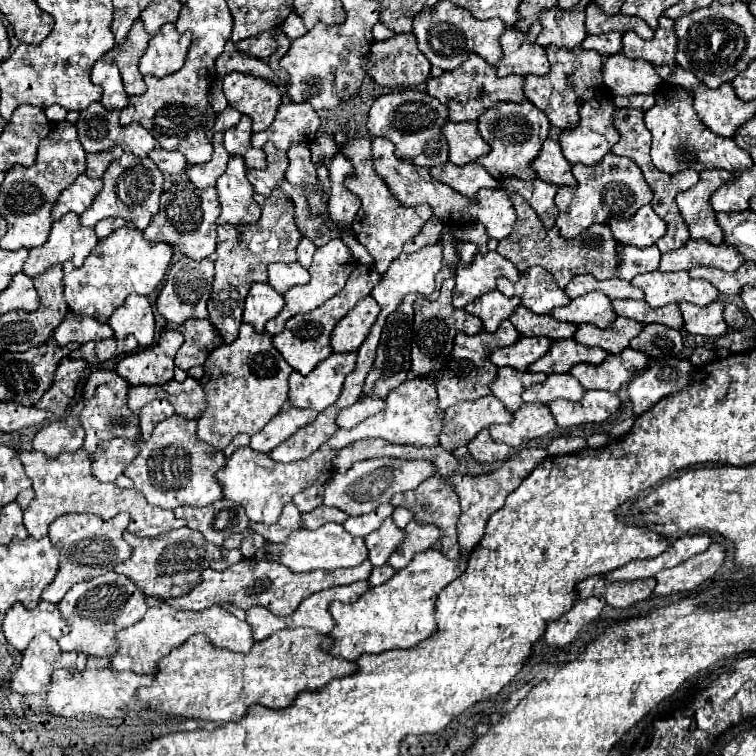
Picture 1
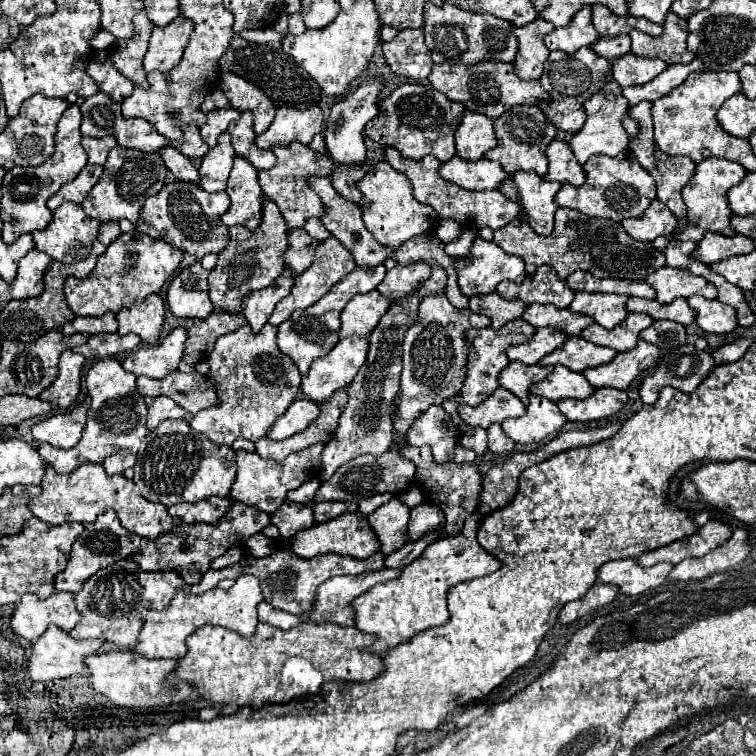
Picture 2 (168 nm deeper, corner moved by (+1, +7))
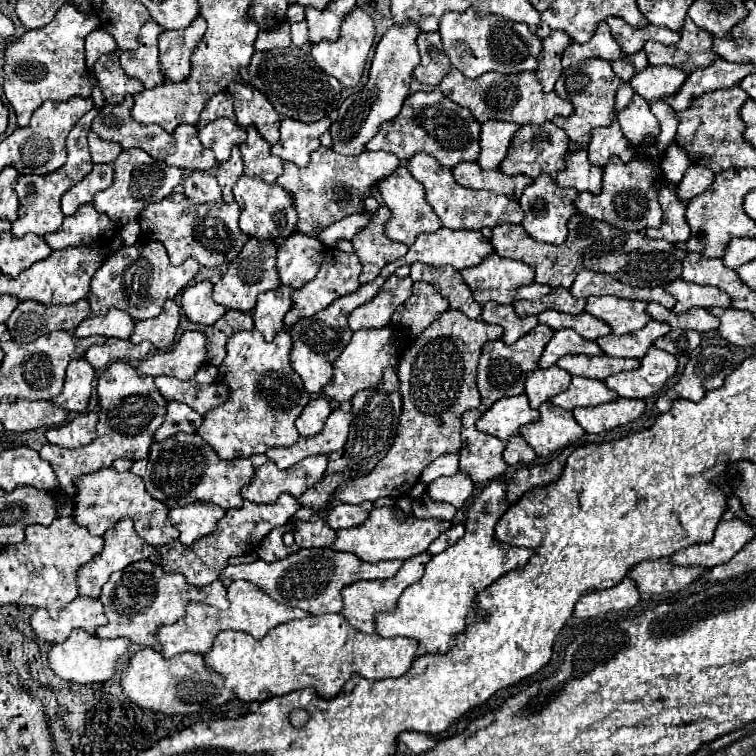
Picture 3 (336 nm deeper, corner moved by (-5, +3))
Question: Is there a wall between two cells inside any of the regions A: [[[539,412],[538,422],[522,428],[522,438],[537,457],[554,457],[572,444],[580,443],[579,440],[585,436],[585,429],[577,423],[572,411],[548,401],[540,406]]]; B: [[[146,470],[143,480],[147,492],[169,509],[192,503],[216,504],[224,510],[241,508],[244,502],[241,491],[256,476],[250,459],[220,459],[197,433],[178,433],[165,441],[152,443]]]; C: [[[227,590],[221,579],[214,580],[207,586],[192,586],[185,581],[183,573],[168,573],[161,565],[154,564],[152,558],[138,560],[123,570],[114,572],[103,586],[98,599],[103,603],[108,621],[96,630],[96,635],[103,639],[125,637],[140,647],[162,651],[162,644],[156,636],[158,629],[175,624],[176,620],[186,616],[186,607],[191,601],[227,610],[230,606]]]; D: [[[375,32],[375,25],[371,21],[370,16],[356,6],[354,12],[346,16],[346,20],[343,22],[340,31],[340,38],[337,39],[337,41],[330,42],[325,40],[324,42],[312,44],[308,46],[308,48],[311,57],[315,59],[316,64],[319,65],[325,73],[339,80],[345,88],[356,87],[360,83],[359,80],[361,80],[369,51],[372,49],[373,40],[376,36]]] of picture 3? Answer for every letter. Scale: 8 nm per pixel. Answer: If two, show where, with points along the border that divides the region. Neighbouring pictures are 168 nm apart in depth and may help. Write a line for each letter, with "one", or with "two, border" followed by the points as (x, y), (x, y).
A: one
B: one
C: one
D: one

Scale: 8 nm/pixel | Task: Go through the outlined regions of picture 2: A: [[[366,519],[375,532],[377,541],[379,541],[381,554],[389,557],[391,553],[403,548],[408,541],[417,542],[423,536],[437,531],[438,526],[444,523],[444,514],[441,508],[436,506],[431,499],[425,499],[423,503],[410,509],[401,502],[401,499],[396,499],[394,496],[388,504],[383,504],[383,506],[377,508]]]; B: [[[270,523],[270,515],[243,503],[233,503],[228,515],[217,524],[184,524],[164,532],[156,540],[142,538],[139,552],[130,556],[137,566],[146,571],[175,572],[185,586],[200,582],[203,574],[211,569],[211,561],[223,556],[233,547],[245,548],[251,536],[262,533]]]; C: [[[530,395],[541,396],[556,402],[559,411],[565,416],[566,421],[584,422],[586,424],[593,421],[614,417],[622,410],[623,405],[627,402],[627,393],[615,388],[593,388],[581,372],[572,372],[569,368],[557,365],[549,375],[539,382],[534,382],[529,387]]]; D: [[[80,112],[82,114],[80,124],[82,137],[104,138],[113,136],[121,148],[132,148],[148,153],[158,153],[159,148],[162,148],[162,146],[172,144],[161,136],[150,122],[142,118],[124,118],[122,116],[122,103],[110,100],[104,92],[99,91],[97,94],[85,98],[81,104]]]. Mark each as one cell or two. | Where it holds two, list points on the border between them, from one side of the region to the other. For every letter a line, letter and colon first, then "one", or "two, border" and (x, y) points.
A: two, border (410, 509), (406, 527), (408, 540)
B: one
C: two, border (596, 389), (587, 397), (580, 399), (564, 398), (556, 403)
D: one

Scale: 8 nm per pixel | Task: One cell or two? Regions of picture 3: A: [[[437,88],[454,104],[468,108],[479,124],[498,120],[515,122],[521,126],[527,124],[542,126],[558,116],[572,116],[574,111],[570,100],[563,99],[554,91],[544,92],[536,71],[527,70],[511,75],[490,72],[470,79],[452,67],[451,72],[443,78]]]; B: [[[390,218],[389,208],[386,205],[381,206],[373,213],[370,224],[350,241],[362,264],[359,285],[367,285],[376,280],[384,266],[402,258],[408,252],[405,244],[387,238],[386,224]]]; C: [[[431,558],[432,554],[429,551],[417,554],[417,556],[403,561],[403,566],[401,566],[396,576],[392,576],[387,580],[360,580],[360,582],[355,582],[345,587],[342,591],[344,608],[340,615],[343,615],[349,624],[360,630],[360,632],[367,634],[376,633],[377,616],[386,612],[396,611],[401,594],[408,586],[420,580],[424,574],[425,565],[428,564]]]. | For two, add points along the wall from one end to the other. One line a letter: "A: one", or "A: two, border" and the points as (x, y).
A: one
B: one
C: one

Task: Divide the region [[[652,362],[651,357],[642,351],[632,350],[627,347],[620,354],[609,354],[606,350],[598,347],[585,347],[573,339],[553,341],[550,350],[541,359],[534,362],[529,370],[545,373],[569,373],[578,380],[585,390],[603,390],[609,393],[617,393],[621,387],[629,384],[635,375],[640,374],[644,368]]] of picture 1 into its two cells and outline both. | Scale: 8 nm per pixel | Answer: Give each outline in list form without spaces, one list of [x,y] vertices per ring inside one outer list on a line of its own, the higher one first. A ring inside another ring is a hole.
[[[573,339],[553,341],[550,350],[541,359],[534,362],[529,370],[545,373],[569,373],[574,366],[589,364],[600,366],[609,353],[598,347],[585,347]]]
[[[627,347],[620,354],[609,354],[600,366],[579,364],[570,370],[570,375],[578,380],[585,390],[603,390],[617,393],[629,384],[635,375],[640,374],[652,362],[651,357],[642,351]]]

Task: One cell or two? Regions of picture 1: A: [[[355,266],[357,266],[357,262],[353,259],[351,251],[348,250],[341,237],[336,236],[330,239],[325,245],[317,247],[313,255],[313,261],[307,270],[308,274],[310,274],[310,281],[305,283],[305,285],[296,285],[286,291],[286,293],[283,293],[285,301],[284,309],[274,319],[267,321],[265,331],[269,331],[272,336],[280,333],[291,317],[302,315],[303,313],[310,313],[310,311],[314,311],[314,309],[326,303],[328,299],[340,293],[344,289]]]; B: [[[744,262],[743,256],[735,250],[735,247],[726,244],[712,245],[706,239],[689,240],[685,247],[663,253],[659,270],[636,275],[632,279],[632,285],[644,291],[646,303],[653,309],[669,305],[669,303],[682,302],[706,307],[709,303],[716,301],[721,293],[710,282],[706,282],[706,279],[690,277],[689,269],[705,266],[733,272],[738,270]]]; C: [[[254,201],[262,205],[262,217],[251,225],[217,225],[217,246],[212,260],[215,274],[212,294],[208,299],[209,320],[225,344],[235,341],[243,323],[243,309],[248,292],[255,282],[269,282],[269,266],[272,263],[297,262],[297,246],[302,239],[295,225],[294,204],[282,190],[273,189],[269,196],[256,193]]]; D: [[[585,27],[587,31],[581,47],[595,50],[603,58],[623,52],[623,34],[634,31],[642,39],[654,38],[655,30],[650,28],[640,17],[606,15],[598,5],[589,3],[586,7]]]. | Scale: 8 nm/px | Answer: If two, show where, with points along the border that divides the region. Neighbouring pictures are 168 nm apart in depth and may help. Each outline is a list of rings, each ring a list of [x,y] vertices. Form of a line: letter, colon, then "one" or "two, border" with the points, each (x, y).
A: one
B: two, border (659, 270), (674, 271), (688, 270)
C: one
D: two, border (622, 34), (617, 31), (610, 31), (599, 35), (587, 35)

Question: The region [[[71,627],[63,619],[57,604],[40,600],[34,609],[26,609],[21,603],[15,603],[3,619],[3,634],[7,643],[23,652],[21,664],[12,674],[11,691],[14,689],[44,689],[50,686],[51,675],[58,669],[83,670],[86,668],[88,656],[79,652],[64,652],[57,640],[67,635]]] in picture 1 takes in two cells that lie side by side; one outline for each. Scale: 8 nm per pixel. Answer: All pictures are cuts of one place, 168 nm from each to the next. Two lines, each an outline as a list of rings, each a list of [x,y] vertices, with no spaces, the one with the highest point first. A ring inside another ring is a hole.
[[[40,600],[34,609],[26,609],[21,603],[15,603],[3,619],[3,634],[7,643],[24,652],[30,641],[40,632],[47,632],[58,640],[67,635],[71,627],[63,619],[57,604]]]
[[[40,632],[23,652],[21,664],[12,674],[11,691],[14,689],[44,689],[50,686],[51,675],[58,669],[83,670],[88,656],[79,652],[64,652],[57,640],[47,632]]]

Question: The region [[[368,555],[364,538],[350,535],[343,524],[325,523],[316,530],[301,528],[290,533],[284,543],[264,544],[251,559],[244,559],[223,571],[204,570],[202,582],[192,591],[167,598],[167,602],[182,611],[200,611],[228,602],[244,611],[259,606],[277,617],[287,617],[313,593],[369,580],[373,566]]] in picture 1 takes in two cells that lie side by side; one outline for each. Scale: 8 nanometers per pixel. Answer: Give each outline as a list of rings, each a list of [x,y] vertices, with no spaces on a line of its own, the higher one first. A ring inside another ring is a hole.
[[[325,523],[316,530],[297,529],[290,533],[288,539],[281,544],[267,543],[258,549],[253,561],[275,561],[281,566],[289,567],[295,573],[357,567],[368,559],[369,551],[363,537],[356,537],[347,533],[343,524]]]
[[[244,559],[223,571],[215,571],[212,568],[204,570],[202,582],[192,591],[187,592],[186,595],[167,598],[167,602],[170,606],[182,611],[200,611],[228,602],[244,611],[259,606],[268,609],[277,617],[287,617],[292,615],[302,600],[309,595],[330,587],[369,580],[372,569],[372,562],[366,559],[357,567],[295,573],[289,567],[281,566],[281,563],[275,561],[251,562],[250,559]]]

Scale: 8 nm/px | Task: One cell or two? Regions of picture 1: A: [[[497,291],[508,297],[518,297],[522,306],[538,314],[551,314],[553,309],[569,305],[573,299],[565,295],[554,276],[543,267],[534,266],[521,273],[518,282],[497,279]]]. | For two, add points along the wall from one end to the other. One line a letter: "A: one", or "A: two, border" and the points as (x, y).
A: one

